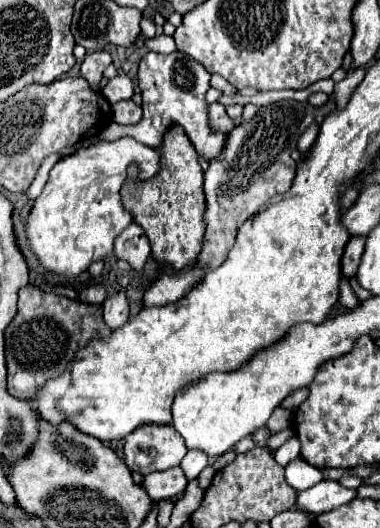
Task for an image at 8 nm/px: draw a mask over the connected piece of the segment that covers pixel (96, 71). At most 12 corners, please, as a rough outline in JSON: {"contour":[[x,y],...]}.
{"contour":[[87,54],[80,73],[95,92],[101,92],[103,70],[111,54]]}

